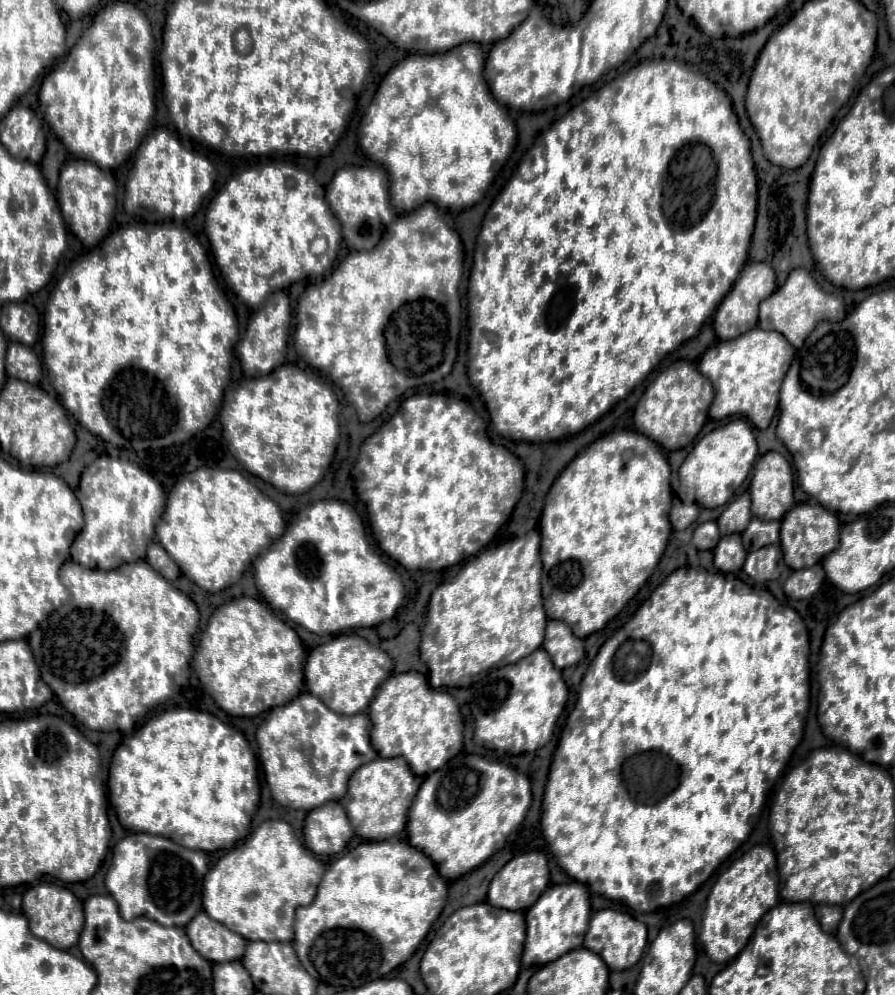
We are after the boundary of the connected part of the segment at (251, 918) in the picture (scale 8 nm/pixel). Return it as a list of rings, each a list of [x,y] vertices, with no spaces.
[[[282,819],[264,821],[252,835],[244,839],[234,851],[228,851],[208,873],[204,879],[202,903],[204,911],[218,923],[226,925],[234,933],[242,935],[248,941],[292,941],[294,931],[294,911],[300,905],[310,905],[316,887],[324,875],[324,865],[314,857],[310,849],[306,849],[294,835],[292,827]]]

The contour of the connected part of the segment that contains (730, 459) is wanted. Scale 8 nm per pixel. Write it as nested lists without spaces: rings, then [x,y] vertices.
[[[734,419],[714,431],[706,433],[694,449],[688,453],[680,467],[680,483],[688,489],[694,501],[702,507],[720,507],[724,505],[736,489],[744,483],[758,457],[758,447],[754,431],[746,419]]]

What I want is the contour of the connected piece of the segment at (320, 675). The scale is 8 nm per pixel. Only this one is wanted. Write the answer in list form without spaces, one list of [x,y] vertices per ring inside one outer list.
[[[340,635],[330,643],[318,645],[310,651],[304,675],[308,691],[322,699],[332,711],[342,715],[356,715],[366,711],[380,683],[392,675],[392,659],[386,651],[374,647],[364,637]]]

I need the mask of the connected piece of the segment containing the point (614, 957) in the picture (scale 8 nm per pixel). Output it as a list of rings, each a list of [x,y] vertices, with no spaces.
[[[602,909],[602,911],[594,913],[594,917],[590,921],[590,927],[584,937],[584,947],[598,953],[610,969],[622,971],[622,969],[630,969],[632,965],[638,963],[638,959],[642,957],[642,951],[646,947],[646,939],[648,939],[646,935],[648,935],[646,925],[636,921],[628,913],[614,911],[614,909]]]

